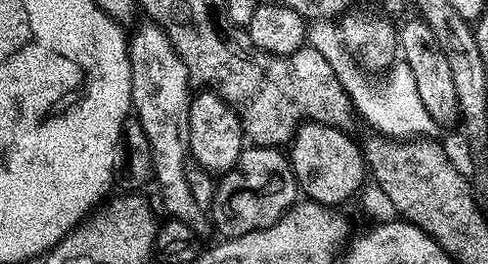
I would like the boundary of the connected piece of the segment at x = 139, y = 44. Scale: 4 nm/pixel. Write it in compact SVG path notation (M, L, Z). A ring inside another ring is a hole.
M151 21L145 24L145 27L137 26L136 36L128 39L134 115L142 129L146 129L146 141L150 141L154 187L164 198L164 207L169 211L167 214L190 225L190 229L204 237L210 231L210 219L205 208L199 207L194 197L190 197L190 185L186 185L184 169L190 102L188 74L164 31Z

